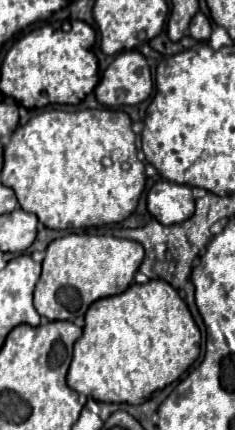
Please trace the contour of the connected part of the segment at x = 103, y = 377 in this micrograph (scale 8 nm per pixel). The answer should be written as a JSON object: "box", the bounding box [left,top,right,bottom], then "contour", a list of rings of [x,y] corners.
{"box":[67,280,201,404],"contour":[[[151,280],[147,284],[131,284],[123,294],[101,298],[93,302],[85,314],[83,336],[75,342],[73,362],[67,374],[67,384],[99,402],[143,404],[153,392],[163,390],[181,378],[189,366],[199,358],[201,332],[177,290],[165,280]]]}

